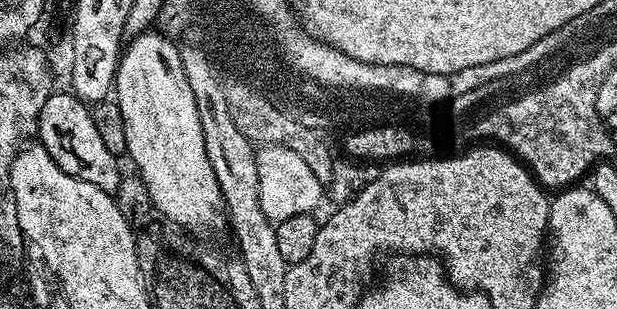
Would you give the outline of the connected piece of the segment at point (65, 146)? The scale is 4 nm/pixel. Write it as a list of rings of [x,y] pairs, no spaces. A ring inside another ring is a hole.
[[[54,90],[47,102],[43,102],[43,110],[37,119],[39,143],[67,174],[83,182],[91,182],[91,186],[99,186],[99,190],[113,194],[117,191],[123,169],[117,165],[104,134],[97,129],[97,124],[89,112],[92,112],[90,105],[74,96],[72,91]]]

